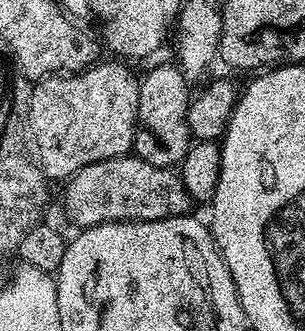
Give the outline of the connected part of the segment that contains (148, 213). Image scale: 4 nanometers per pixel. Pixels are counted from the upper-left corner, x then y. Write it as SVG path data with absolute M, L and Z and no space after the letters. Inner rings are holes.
M132 153L87 165L75 172L64 187L65 215L77 229L100 223L159 221L191 211L189 194L176 170L147 165Z

